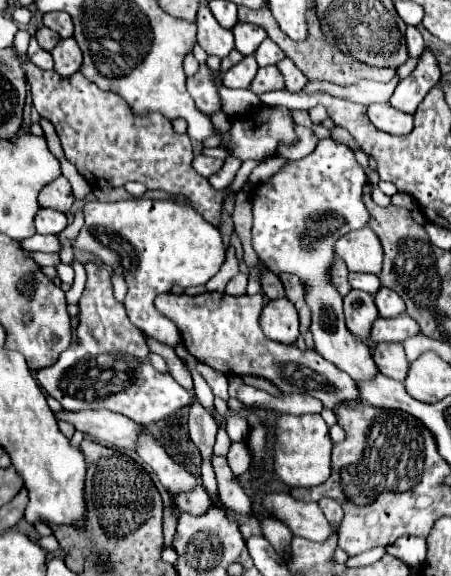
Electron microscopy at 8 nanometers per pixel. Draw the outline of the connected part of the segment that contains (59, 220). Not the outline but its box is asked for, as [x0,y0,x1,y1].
[35,208,67,234]

